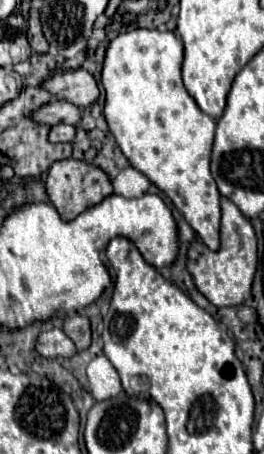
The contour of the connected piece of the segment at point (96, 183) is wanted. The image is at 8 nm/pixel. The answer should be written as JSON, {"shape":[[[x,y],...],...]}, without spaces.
{"shape":[[[64,159],[64,161],[56,161],[50,167],[48,177],[46,177],[46,193],[52,201],[52,205],[56,207],[56,211],[60,213],[60,217],[64,221],[72,221],[74,217],[78,217],[88,207],[98,205],[108,195],[112,195],[112,183],[102,169],[92,167],[90,163],[84,163],[84,161]]]}

